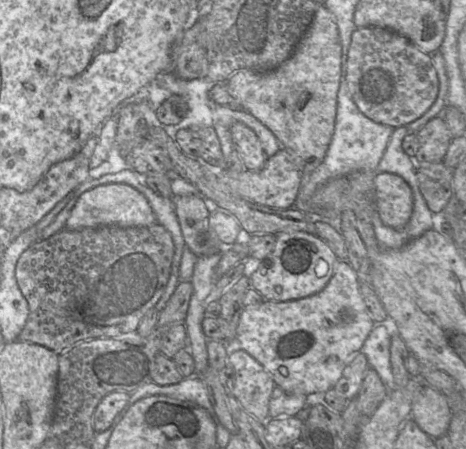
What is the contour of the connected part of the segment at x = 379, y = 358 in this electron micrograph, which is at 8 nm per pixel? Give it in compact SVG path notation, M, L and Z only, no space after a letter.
M375 325L365 340L360 352L367 357L369 367L373 368L381 378L388 390L395 390L393 388L393 375L390 363L390 345L391 335L385 326Z

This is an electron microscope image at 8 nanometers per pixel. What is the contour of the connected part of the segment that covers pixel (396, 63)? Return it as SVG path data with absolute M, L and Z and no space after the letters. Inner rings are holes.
M382 27L356 28L348 51L346 82L358 109L372 121L392 128L405 127L420 118L435 102L438 77L431 55L420 50L406 37Z

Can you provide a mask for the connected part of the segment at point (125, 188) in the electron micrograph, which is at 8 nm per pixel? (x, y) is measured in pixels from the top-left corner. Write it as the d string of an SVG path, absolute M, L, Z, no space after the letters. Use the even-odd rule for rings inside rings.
M112 183L96 186L83 192L71 210L64 228L77 230L98 226L136 227L156 223L155 214L142 193L128 184Z

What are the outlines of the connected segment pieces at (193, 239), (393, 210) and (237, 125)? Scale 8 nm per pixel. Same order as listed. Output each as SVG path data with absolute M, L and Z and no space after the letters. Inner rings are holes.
M200 194L173 195L171 198L185 245L197 257L222 254L229 246L219 240L210 226L210 211L204 198Z
M376 173L375 208L384 225L403 228L413 211L413 193L403 178L392 173Z
M236 121L230 127L233 147L247 170L261 170L268 156L265 154L261 142L252 129L244 123Z

